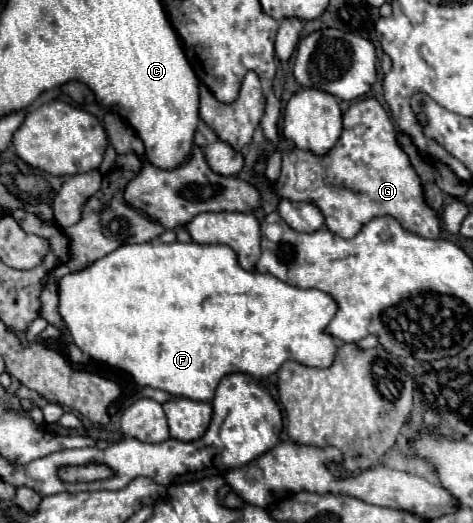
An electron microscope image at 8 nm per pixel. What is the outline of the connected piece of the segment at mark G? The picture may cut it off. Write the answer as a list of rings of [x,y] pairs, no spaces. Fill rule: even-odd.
[[[362,98],[344,112],[344,130],[328,156],[318,158],[304,150],[282,154],[282,172],[272,190],[294,202],[312,202],[326,216],[326,228],[342,238],[352,238],[364,224],[378,216],[394,216],[406,230],[422,238],[440,236],[440,216],[426,204],[420,178],[416,176],[406,152],[396,142],[394,124],[376,98]],[[312,162],[326,170],[326,184],[318,190],[296,190],[296,164]]]

